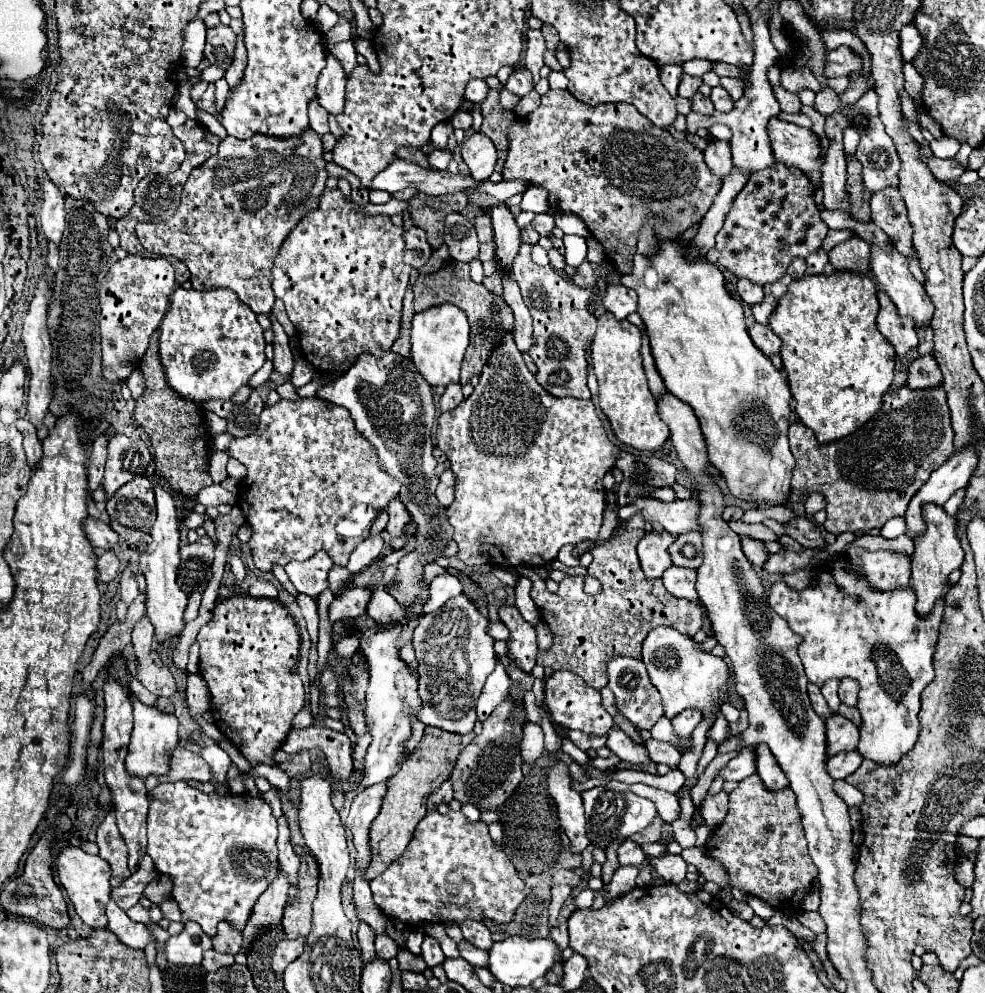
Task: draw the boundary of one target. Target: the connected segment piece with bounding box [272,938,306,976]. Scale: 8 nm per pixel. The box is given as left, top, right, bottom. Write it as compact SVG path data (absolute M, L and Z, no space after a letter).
M304 938L278 942L278 946L276 946L276 950L274 950L274 956L272 956L272 972L274 972L276 976L282 976L284 968L302 954L304 942L306 942Z

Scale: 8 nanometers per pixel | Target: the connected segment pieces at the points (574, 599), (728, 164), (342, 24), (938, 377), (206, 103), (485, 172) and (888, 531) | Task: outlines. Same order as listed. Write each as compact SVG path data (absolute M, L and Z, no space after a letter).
M632 516L628 520L622 520L620 526L616 528L616 532L612 534L610 540L596 544L590 554L594 556L592 564L588 566L588 576L594 576L602 582L602 592L596 596L586 596L582 586L584 586L584 576L568 576L560 582L558 592L548 592L546 590L546 582L530 568L530 566L518 566L518 572L526 578L532 580L532 590L530 596L540 612L542 622L546 622L546 626L550 628L550 632L554 634L554 642L548 650L538 650L536 656L536 664L540 666L550 666L552 670L568 670L574 672L576 676L580 676L586 684L590 684L594 690L602 690L608 682L606 676L606 664L608 658L612 656L628 656L628 658L640 658L640 650L642 650L642 642L644 636L656 628L656 626L670 626L676 628L678 632L686 634L686 636L694 636L704 622L704 608L700 604L692 604L692 600L680 600L676 596L672 596L662 580L648 580L640 568L638 556L636 556L636 544L638 540L642 540L646 528L644 528L644 518L642 516Z
M710 140L706 150L704 150L704 158L708 168L718 176L724 178L730 174L732 170L732 156L730 156L730 142L724 140Z
M340 18L338 26L336 26L330 34L324 36L324 44L326 44L326 48L328 48L330 44L342 42L342 40L350 40L350 38L352 38L352 24L350 24L346 18Z
M932 354L918 356L910 364L908 380L906 380L908 388L932 388L932 386L938 386L940 382L942 382L942 374Z
M212 84L208 86L204 98L200 98L200 102L196 102L196 106L204 108L204 112L210 112L210 114L216 112L216 106L214 106L214 86Z
M480 132L472 134L460 150L462 160L468 164L470 168L470 176L474 180L488 180L490 174L494 172L496 166L496 148L492 144L492 140Z
M892 518L888 520L882 530L880 530L880 536L882 538L898 538L900 534L904 534L904 518Z

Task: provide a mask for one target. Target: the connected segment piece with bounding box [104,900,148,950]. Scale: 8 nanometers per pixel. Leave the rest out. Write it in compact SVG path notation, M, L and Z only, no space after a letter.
M110 900L106 904L106 916L108 916L108 930L112 930L112 934L116 934L116 938L130 946L130 948L144 948L148 944L148 928L144 924L132 922L124 910L120 910L116 906L114 900Z

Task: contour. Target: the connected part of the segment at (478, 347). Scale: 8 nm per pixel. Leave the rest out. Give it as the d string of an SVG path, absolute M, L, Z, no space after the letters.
M450 260L450 262L452 264L440 268L434 274L418 276L418 280L414 282L414 312L424 312L424 310L428 310L436 304L444 304L444 302L456 304L458 308L462 308L466 312L468 322L470 322L470 346L468 346L464 362L462 362L462 378L460 378L460 384L466 384L472 378L472 374L482 372L492 348L500 342L502 332L506 332L508 328L510 330L514 328L514 316L512 316L510 306L502 298L490 294L482 284L472 282L472 278L468 274L470 272L468 264L456 262L456 260Z

